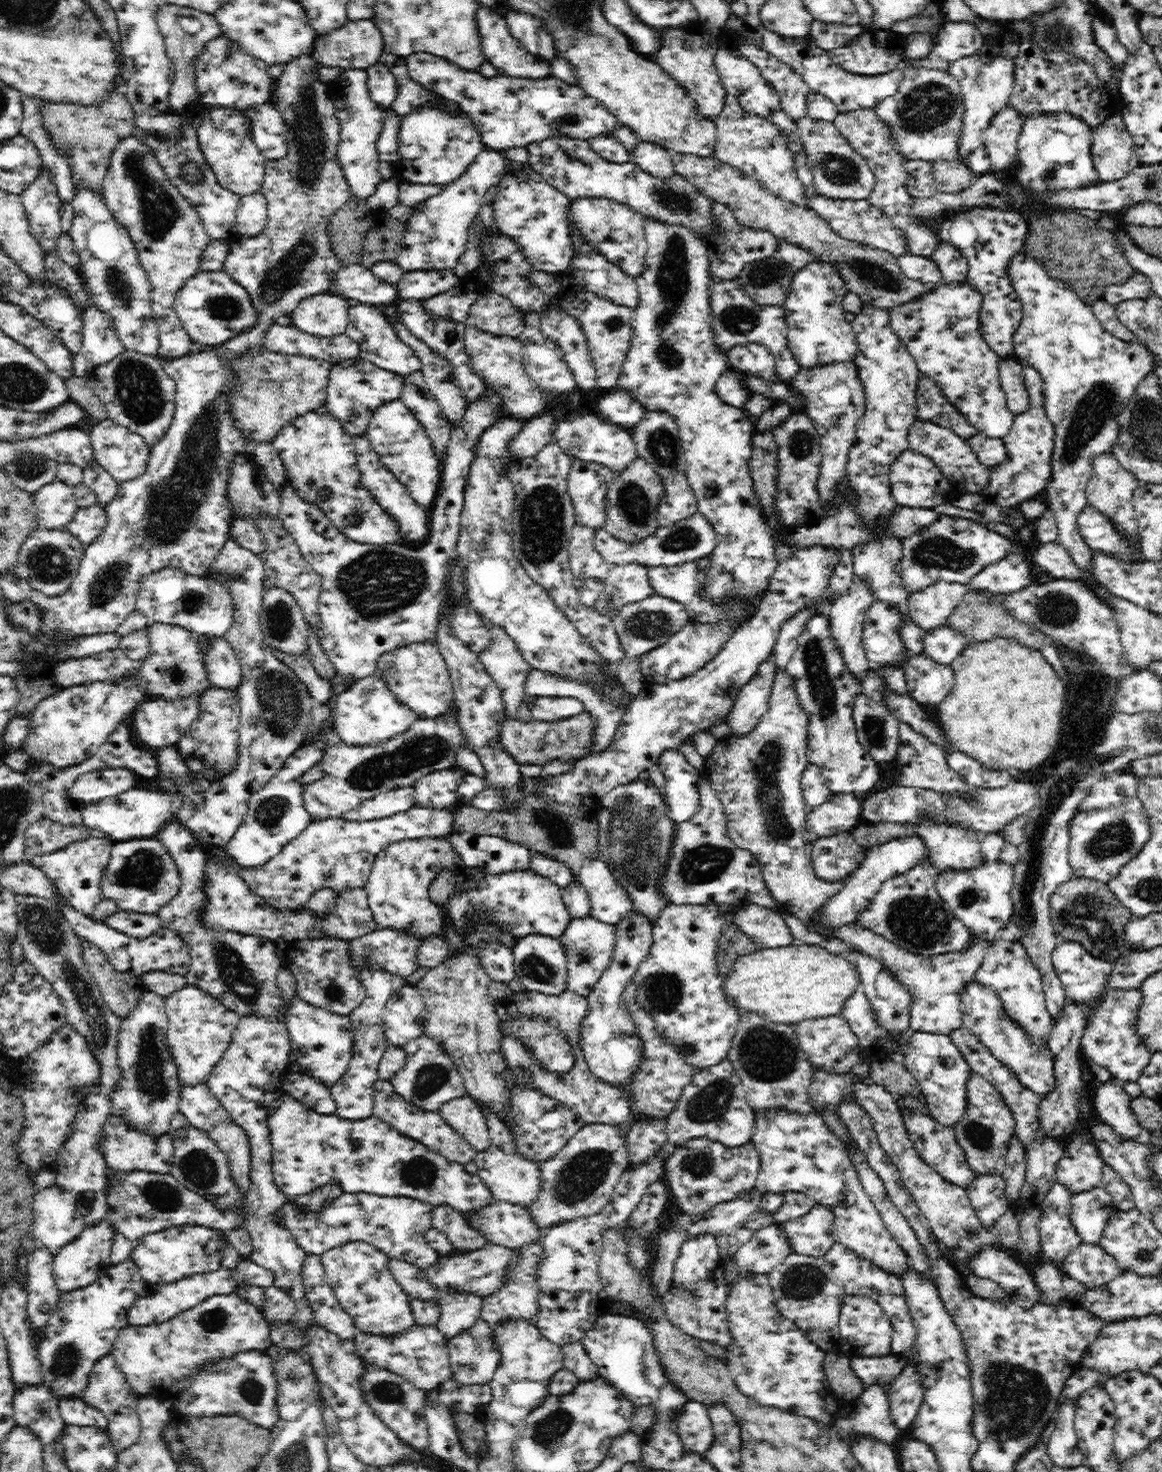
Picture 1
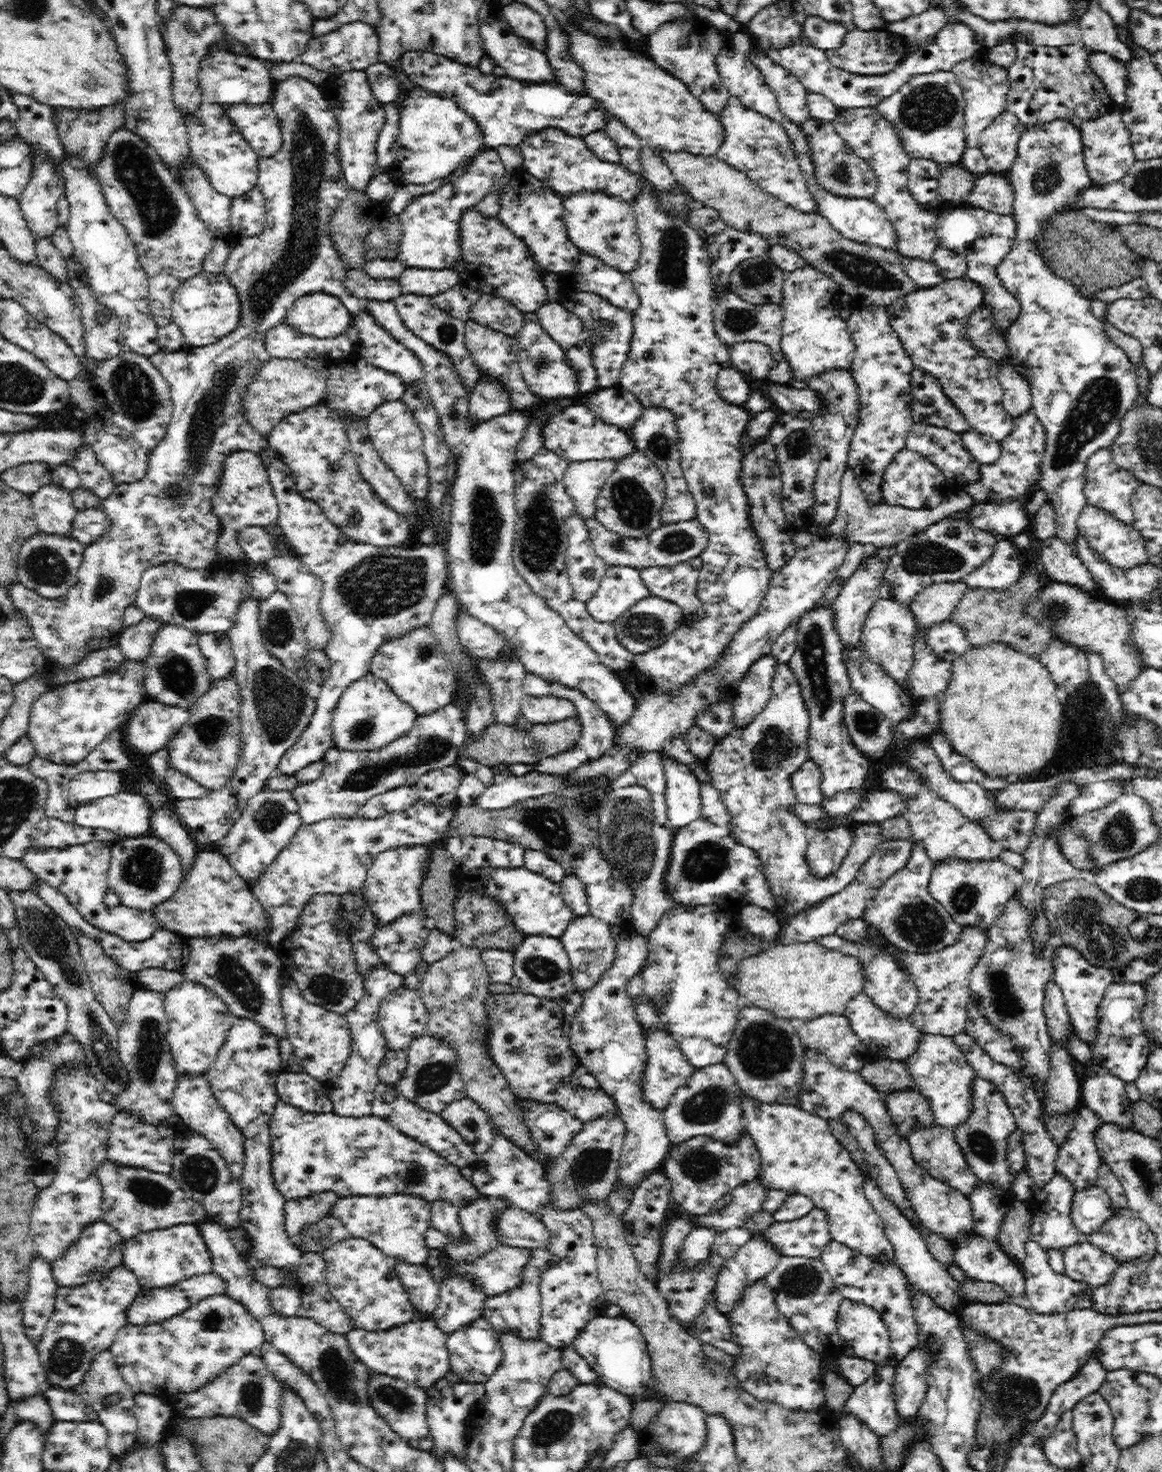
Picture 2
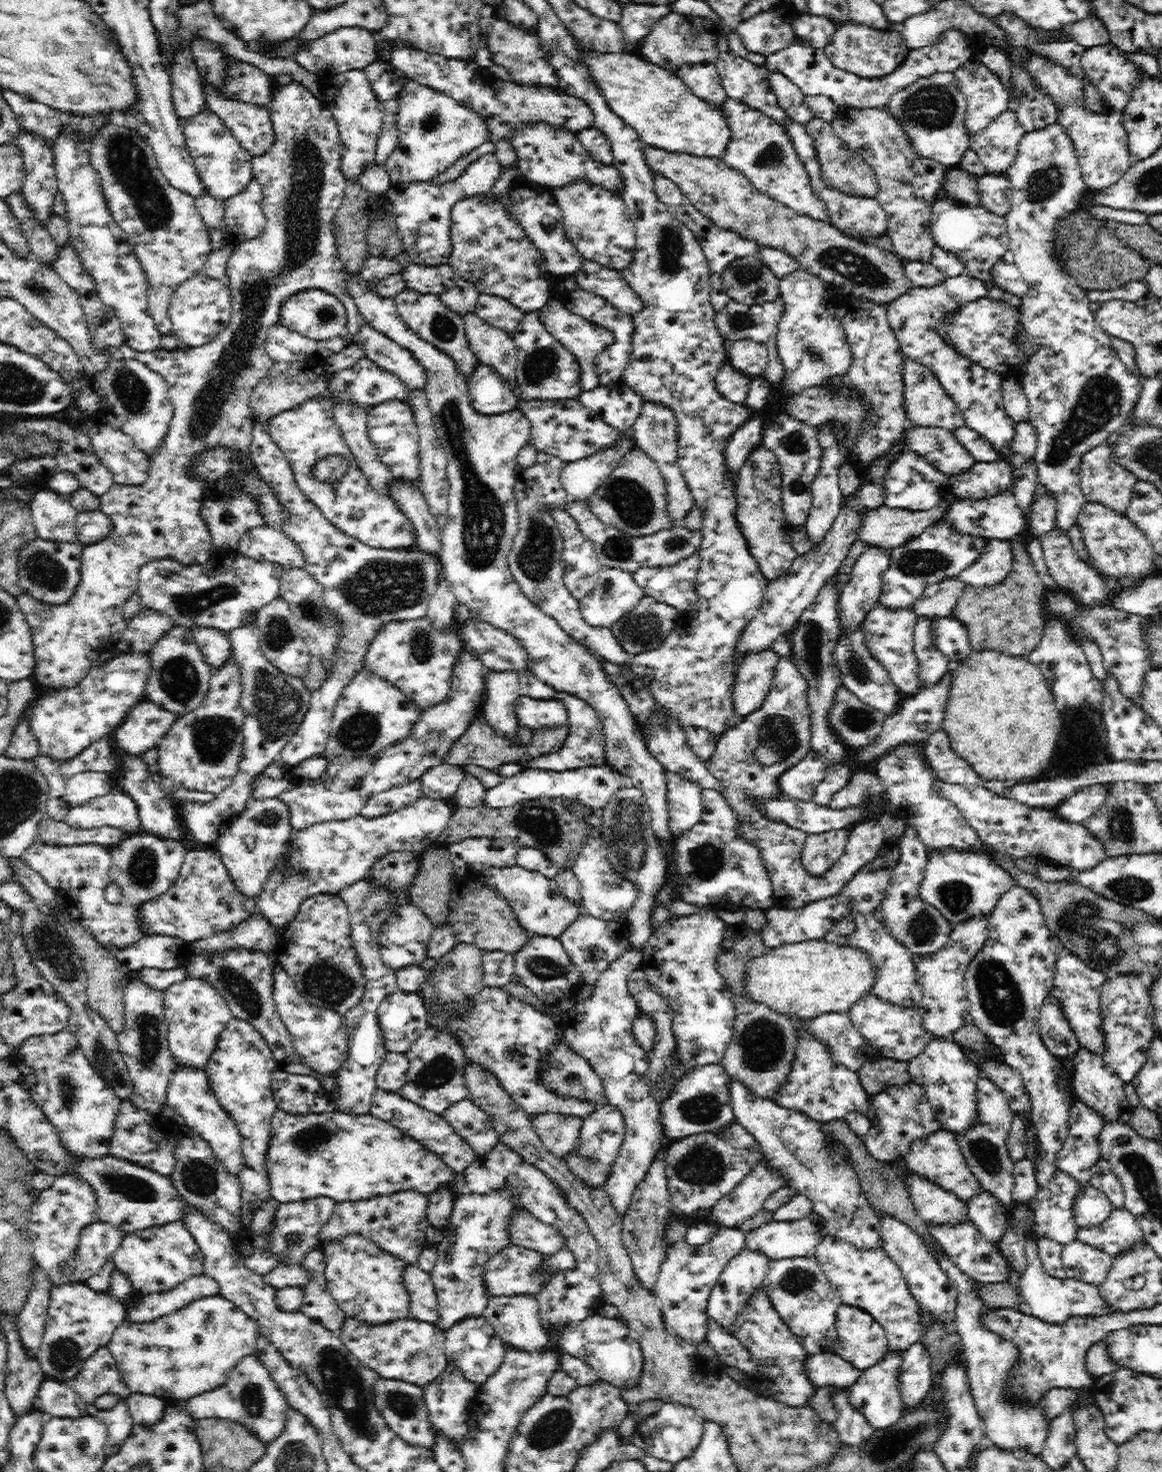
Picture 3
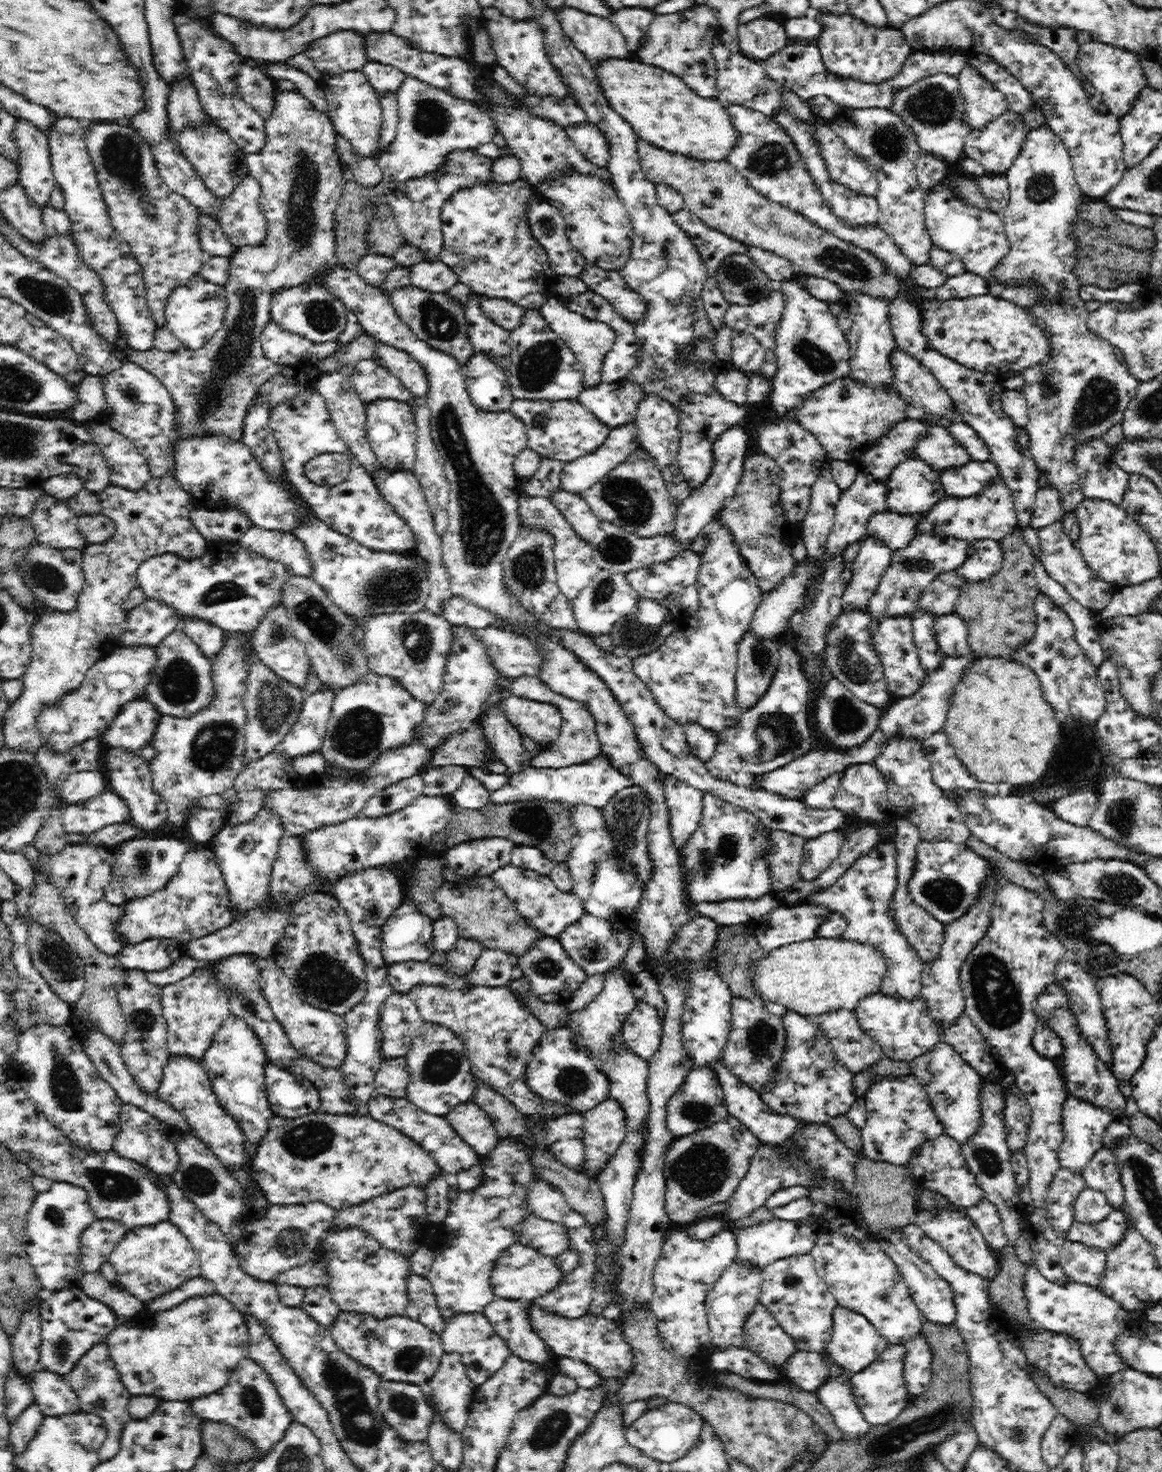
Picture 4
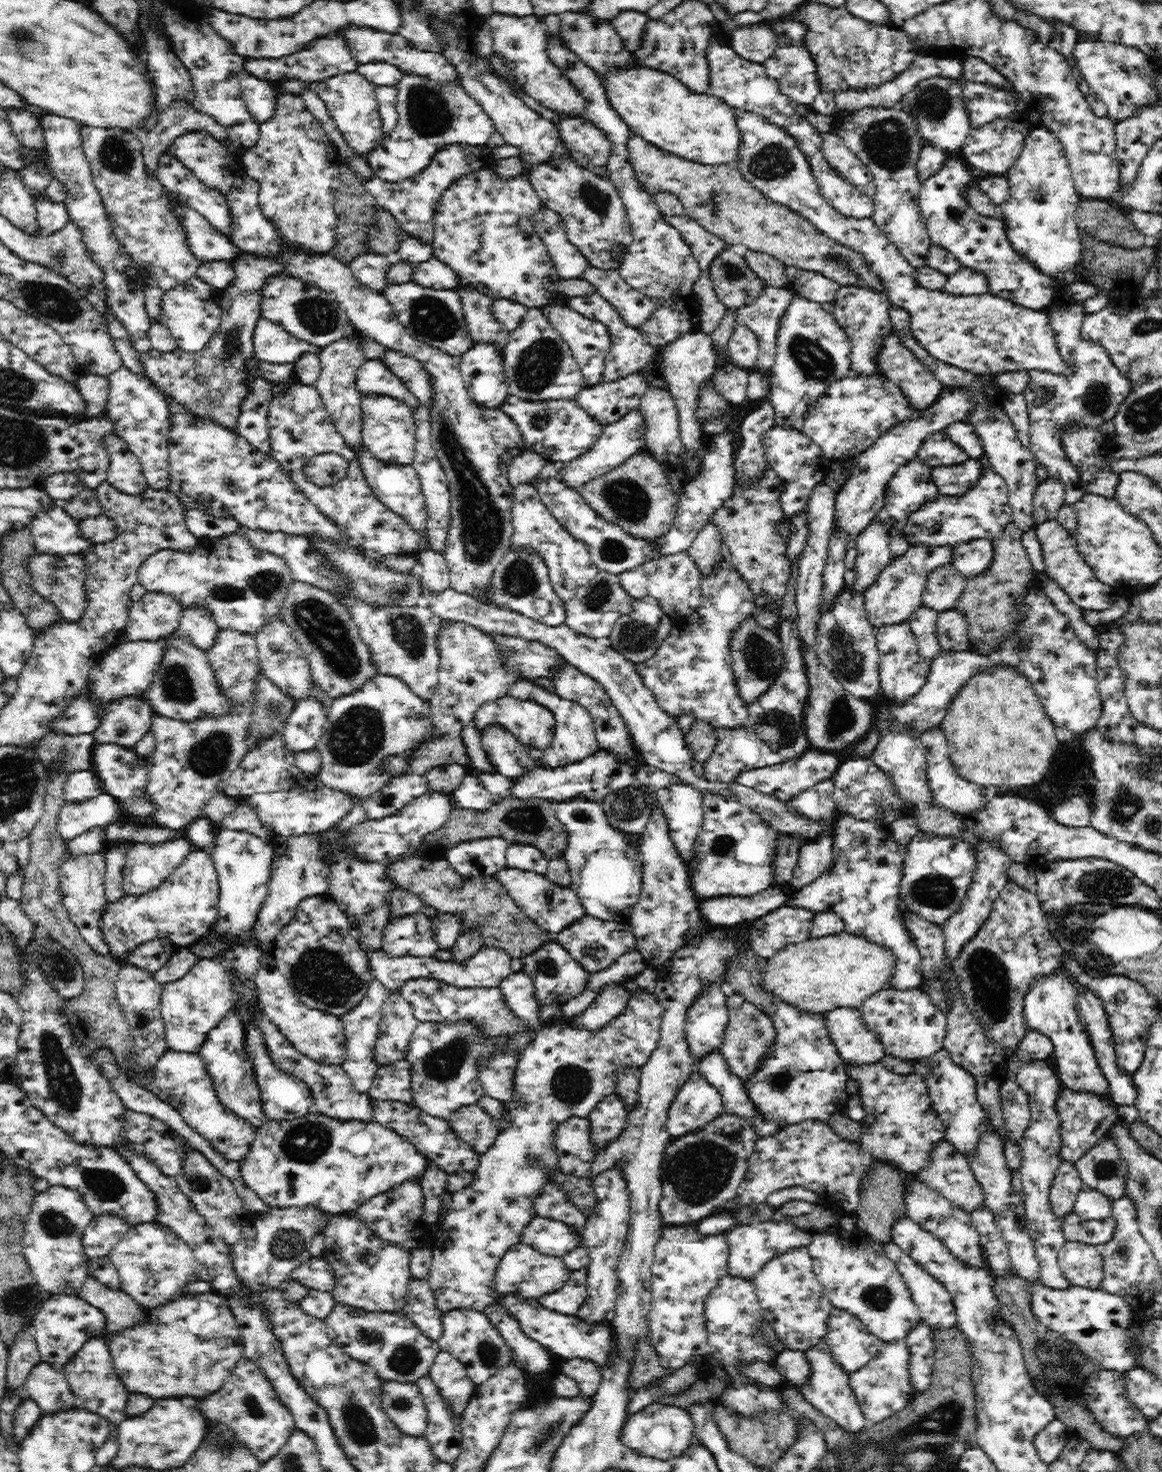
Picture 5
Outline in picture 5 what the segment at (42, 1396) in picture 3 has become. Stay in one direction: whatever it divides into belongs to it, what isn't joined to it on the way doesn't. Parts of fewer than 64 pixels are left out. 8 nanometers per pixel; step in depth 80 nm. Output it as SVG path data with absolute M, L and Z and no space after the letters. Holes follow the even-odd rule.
M42 1360L28 1373L25 1395L44 1413L77 1408L78 1398L71 1391L66 1375Z

